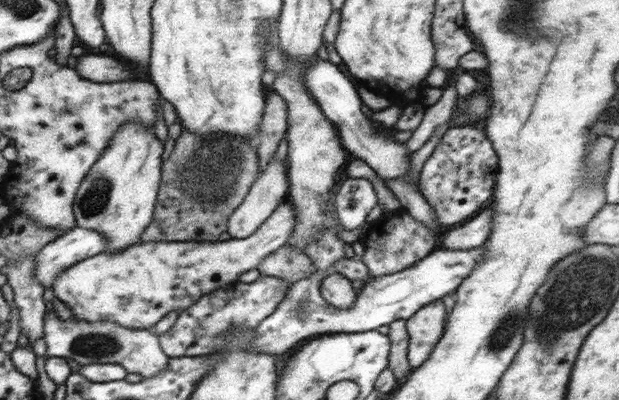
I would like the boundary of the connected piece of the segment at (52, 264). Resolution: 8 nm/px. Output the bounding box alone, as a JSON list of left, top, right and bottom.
[35,227,107,288]

